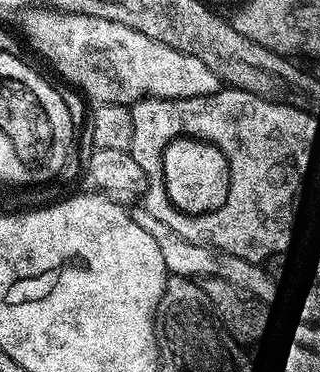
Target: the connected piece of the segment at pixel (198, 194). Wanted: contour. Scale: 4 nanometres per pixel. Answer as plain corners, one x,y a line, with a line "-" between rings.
179,137
166,146
161,173
166,197
174,207
188,214
204,214
224,202
227,161
216,146
191,137

